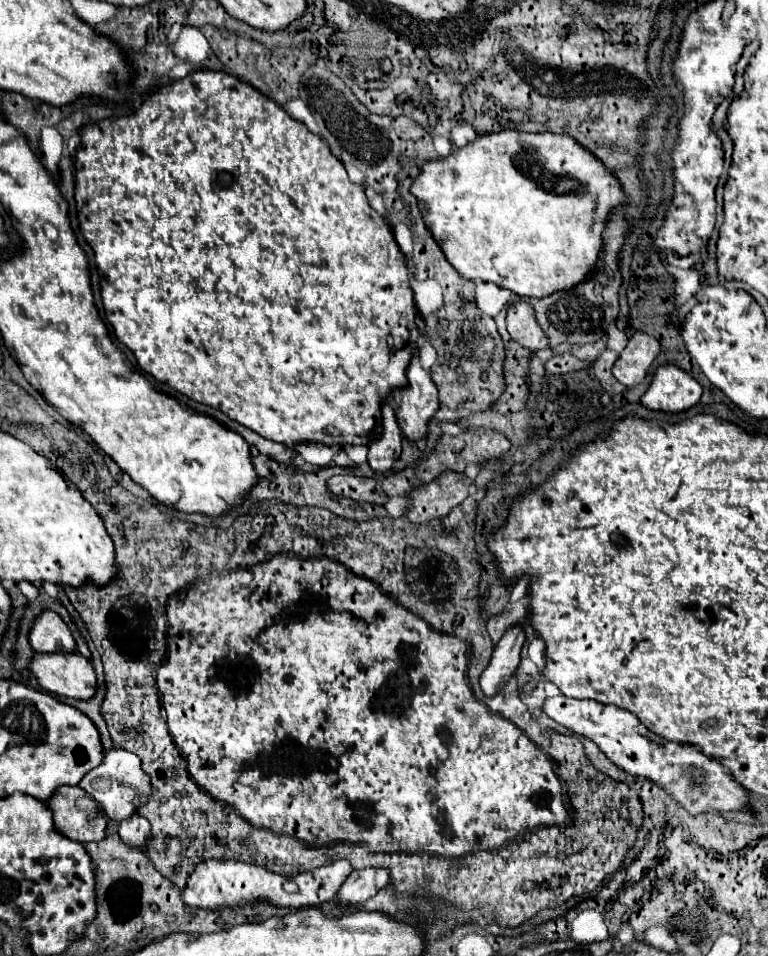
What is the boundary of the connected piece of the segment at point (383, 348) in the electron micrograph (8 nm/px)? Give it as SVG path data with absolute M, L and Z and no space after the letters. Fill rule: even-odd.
M192 70L188 76L160 86L130 116L84 126L80 140L74 162L74 170L78 170L74 188L78 226L96 256L106 318L114 326L116 338L134 352L140 368L188 398L222 410L268 440L286 446L308 440L328 446L366 444L380 420L380 402L406 382L406 368L420 330L406 260L392 230L368 204L364 186L350 182L344 164L330 154L322 138L236 76L224 70Z

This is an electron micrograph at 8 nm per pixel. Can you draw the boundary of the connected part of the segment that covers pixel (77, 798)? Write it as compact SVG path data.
M60 786L48 800L46 806L52 812L54 828L74 842L102 840L108 818L100 812L100 806L78 786Z

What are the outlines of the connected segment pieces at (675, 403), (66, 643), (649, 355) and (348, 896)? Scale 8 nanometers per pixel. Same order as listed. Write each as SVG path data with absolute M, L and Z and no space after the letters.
M664 364L654 372L652 384L642 396L642 404L650 410L682 412L694 406L702 396L702 386L674 364Z
M42 610L30 628L28 642L36 652L72 652L76 650L72 632L64 624L64 620L52 612Z
M636 332L628 340L626 348L620 352L618 360L614 362L612 372L616 380L628 388L640 384L646 378L646 372L652 366L658 352L660 352L660 344L654 336Z
M362 868L354 870L348 880L342 884L338 892L338 902L342 906L354 906L364 904L368 898L372 898L380 888L388 886L390 872L386 868Z

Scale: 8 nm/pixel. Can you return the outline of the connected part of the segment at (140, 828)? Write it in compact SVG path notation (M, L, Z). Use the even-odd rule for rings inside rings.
M132 814L128 820L122 820L118 826L118 834L126 844L132 844L134 848L144 848L146 838L150 832L150 824L144 816L140 814Z

